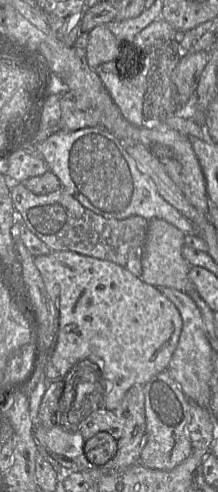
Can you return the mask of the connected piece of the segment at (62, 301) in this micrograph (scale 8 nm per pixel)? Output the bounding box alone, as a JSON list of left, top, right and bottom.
[29,251,183,476]

